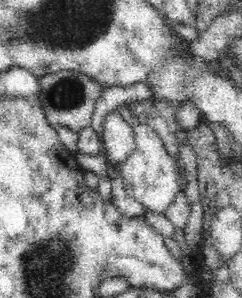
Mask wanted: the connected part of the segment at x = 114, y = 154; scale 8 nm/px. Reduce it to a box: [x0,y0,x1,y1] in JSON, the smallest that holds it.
[98,113,134,165]

